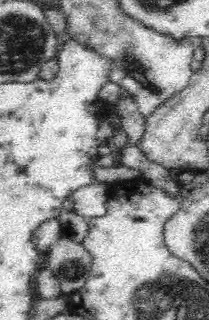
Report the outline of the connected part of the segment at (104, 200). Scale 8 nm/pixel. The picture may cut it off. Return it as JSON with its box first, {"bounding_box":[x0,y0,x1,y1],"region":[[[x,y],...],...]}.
{"bounding_box":[70,182,115,219],"region":[[[92,182],[80,187],[70,194],[74,201],[73,211],[86,219],[106,215],[108,199],[114,190],[115,187],[110,183]]]}

